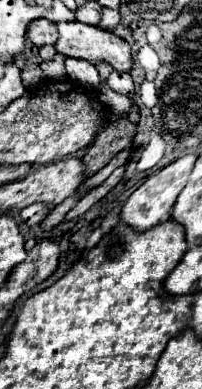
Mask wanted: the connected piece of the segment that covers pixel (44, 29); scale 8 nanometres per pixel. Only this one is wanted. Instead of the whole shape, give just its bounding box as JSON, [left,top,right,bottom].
[28,19,58,47]

